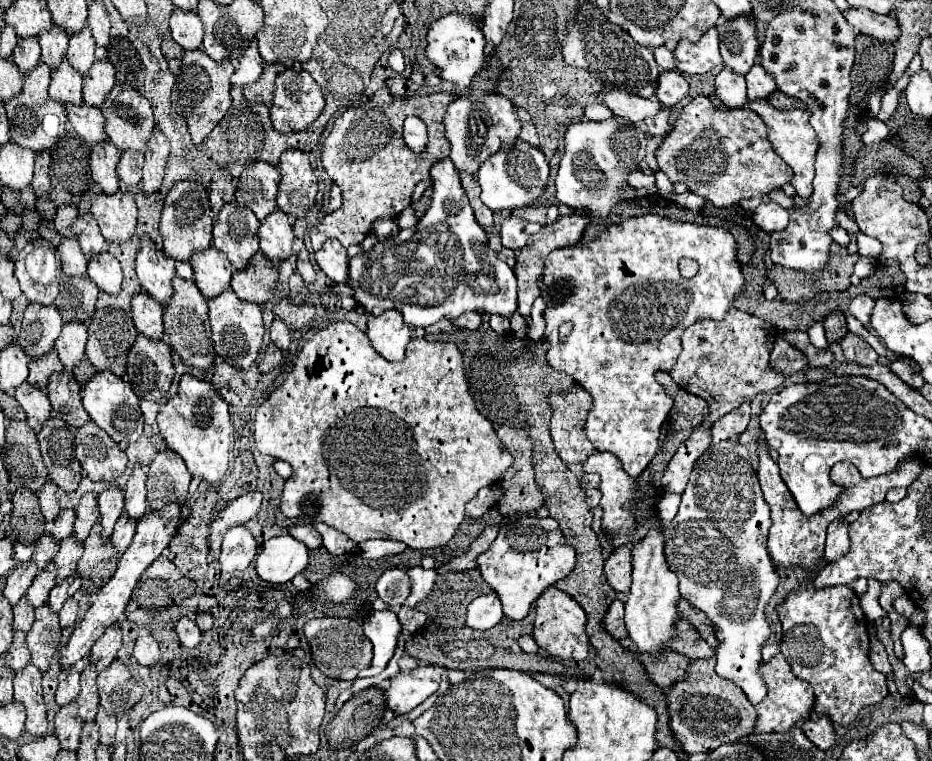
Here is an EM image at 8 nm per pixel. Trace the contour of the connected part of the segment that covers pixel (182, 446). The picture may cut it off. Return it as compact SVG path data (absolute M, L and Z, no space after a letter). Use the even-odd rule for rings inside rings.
M184 374L180 380L178 394L172 396L158 412L160 434L166 440L168 448L176 452L190 472L190 476L208 482L210 486L218 484L228 470L230 454L230 434L232 422L228 414L228 404L216 394L210 382L196 380L190 374Z

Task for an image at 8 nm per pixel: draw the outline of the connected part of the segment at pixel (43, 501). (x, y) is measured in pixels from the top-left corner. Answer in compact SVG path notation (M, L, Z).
M46 482L40 488L38 498L40 498L40 508L42 508L42 514L44 514L46 522L52 522L58 516L58 512L60 512L60 506L58 506L58 488L54 488L52 482Z

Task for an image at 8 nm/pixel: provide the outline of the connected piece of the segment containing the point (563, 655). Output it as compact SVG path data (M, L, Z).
M556 586L548 588L536 602L536 620L534 620L534 640L542 650L552 654L558 660L584 660L590 650L590 640L586 636L586 612L584 608L570 598L566 592Z

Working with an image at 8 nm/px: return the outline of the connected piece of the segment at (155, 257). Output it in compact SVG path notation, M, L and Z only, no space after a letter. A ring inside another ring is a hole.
M142 240L142 248L136 256L136 274L142 284L142 290L158 300L162 306L170 302L170 296L174 294L172 290L172 278L176 276L174 272L174 260L166 258L160 250L156 250L154 242Z

